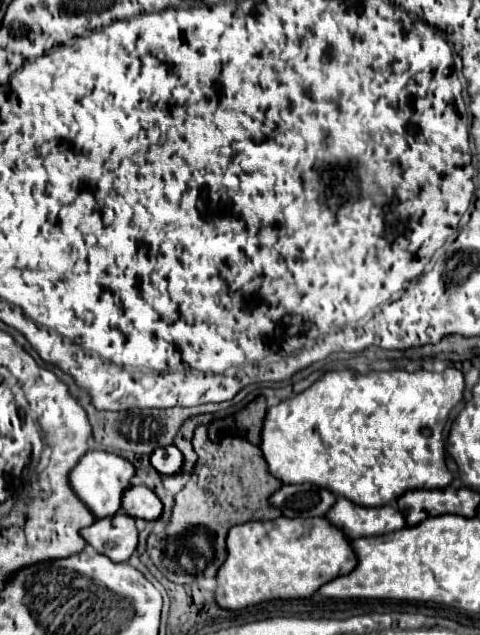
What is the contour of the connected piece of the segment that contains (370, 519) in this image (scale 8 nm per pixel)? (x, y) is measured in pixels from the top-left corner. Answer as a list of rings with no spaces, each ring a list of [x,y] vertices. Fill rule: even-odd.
[[[339,497],[335,503],[335,509],[327,513],[327,519],[345,531],[349,539],[369,537],[369,535],[383,535],[391,531],[399,531],[407,527],[405,517],[399,513],[399,509],[391,505],[383,507],[361,507],[345,497]]]

